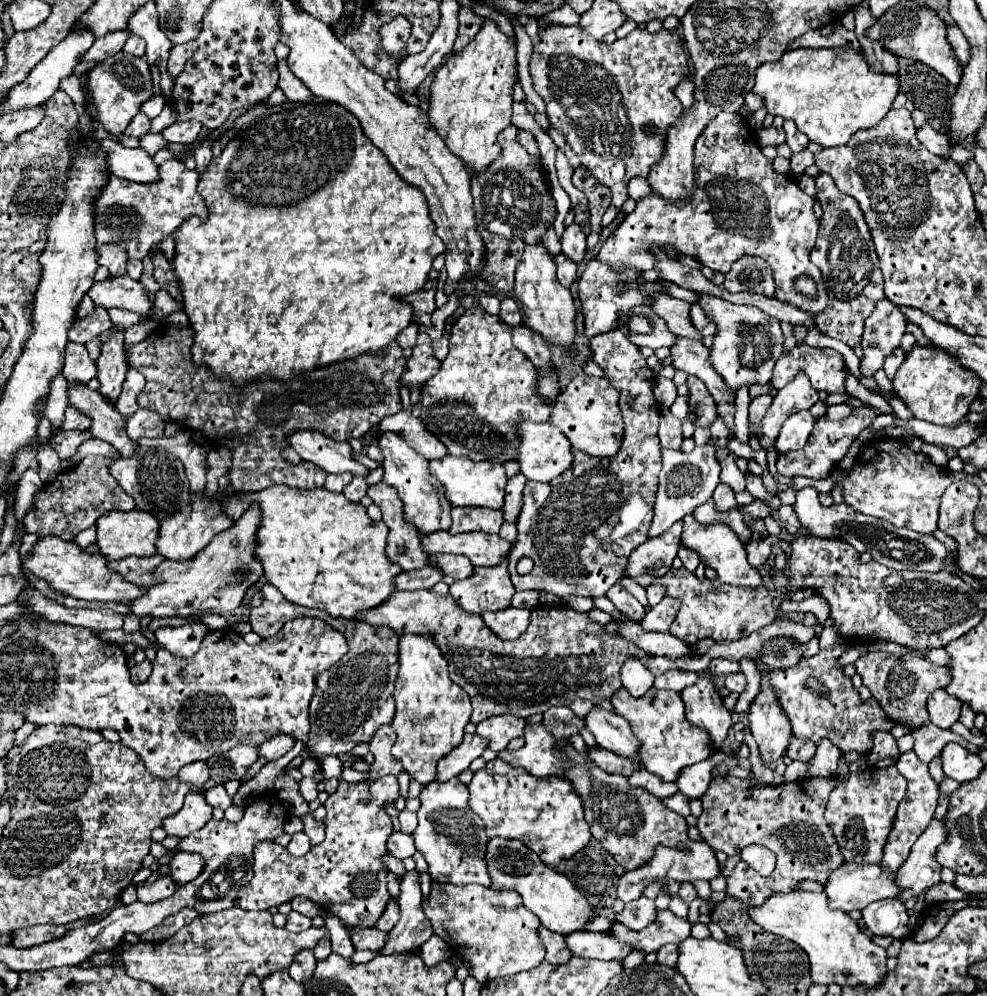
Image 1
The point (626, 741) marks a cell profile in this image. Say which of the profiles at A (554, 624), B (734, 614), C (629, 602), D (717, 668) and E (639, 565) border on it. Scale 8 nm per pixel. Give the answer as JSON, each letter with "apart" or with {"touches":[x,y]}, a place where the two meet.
{"A":{"touches":[601,708]},"B":"apart","C":"apart","D":"apart","E":"apart"}

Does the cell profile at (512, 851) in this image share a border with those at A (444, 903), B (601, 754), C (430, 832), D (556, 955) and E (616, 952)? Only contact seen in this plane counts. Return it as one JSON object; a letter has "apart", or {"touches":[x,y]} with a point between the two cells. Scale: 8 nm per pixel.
{"A":{"touches":[521,900]},"B":"apart","C":{"touches":[487,863]},"D":{"touches":[552,930]},"E":{"touches":[576,931]}}

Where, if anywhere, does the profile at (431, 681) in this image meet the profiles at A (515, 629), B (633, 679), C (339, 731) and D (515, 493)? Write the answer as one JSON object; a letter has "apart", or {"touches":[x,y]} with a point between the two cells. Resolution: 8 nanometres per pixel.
{"A":"apart","B":"apart","C":{"touches":[395,679]},"D":"apart"}

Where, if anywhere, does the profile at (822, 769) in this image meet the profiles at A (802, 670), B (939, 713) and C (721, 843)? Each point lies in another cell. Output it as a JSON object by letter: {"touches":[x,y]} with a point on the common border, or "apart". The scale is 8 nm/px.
{"A":{"touches":[833,744]},"B":"apart","C":{"touches":[827,776]}}

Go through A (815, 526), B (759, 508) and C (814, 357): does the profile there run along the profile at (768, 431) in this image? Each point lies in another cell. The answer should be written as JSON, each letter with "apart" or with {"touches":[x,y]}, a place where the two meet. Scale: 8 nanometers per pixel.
{"A":"apart","B":"apart","C":{"touches":[806,377]}}

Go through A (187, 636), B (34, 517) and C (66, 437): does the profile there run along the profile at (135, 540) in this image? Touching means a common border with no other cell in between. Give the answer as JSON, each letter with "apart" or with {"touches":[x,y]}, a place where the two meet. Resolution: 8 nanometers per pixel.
{"A":"apart","B":{"touches":[112,510]},"C":"apart"}

